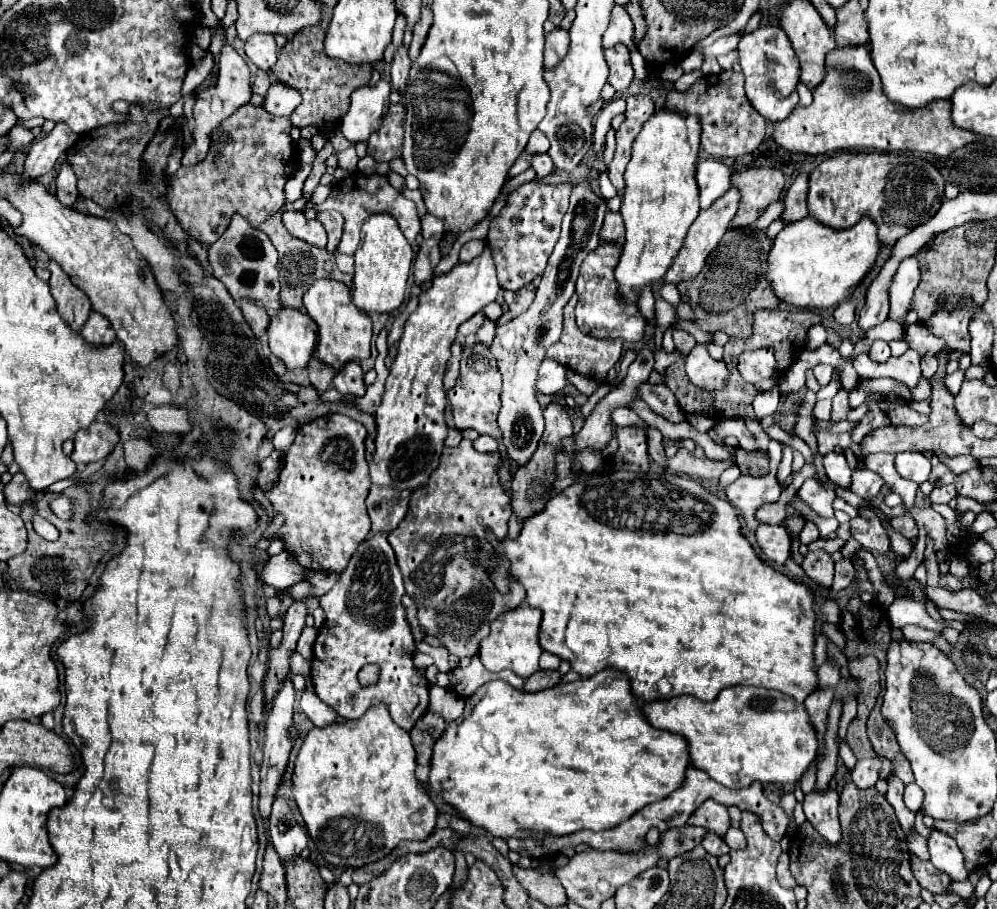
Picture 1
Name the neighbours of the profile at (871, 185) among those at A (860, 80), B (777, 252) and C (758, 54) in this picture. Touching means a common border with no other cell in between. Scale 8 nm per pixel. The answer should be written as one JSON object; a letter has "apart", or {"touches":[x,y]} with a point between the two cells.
{"A":{"touches":[872,151]},"B":{"touches":[851,226]},"C":"apart"}

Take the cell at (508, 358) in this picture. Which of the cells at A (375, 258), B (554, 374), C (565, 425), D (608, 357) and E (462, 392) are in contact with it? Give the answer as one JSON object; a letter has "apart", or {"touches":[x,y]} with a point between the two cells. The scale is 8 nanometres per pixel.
{"A":"apart","B":{"touches":[538,376]},"C":{"touches":[543,422]},"D":{"touches":[562,325]},"E":{"touches":[500,392]}}

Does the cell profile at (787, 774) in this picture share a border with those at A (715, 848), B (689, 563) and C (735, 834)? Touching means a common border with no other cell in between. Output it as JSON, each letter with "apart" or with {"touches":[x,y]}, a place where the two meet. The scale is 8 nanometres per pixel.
{"A":"apart","B":{"touches":[725,688]},"C":"apart"}

